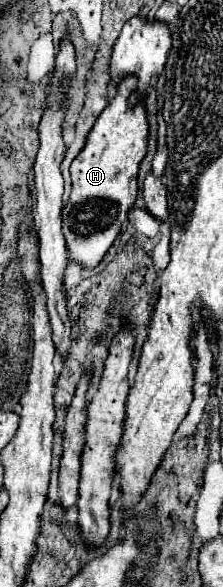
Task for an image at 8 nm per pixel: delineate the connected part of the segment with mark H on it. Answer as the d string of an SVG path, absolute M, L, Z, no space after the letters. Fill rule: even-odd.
M125 78L117 84L115 98L101 112L85 148L71 164L73 190L63 208L63 236L67 240L69 260L79 262L83 268L95 268L103 260L137 198L137 174L147 154L149 122L145 98L137 106L129 106L133 86L137 86L137 78Z

